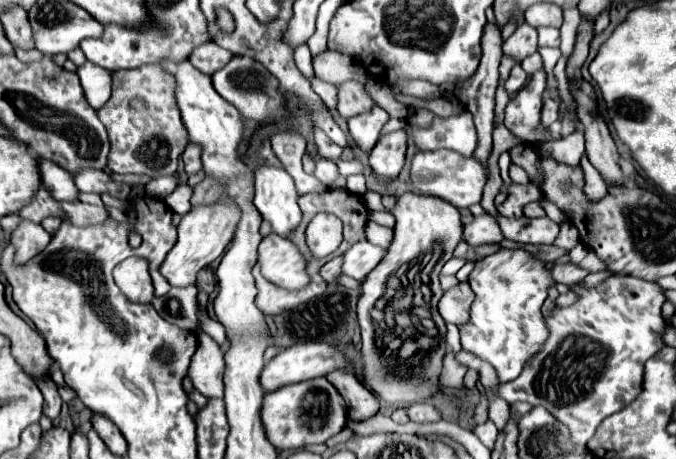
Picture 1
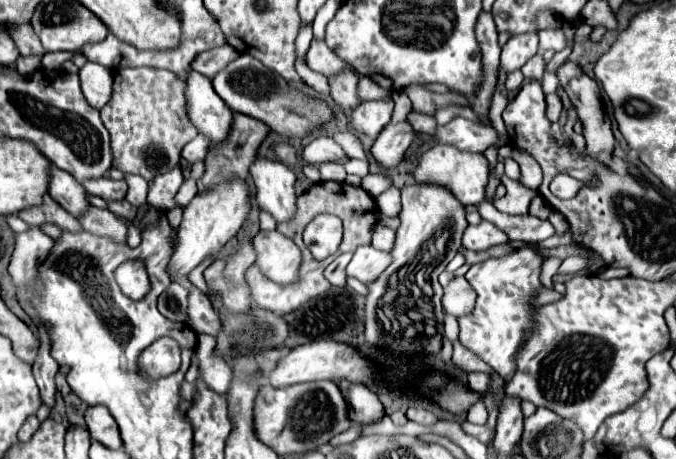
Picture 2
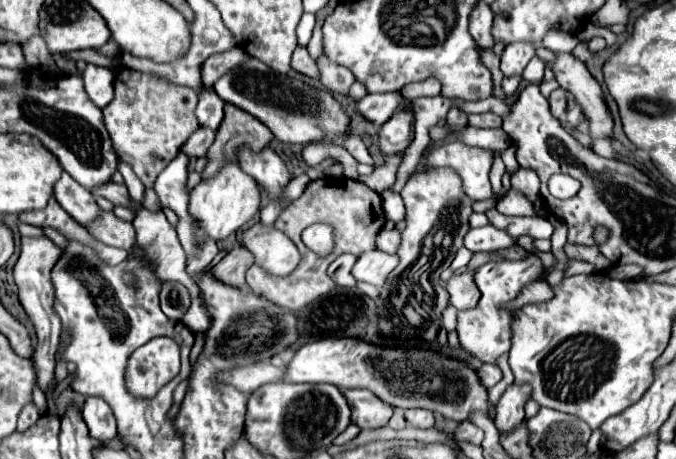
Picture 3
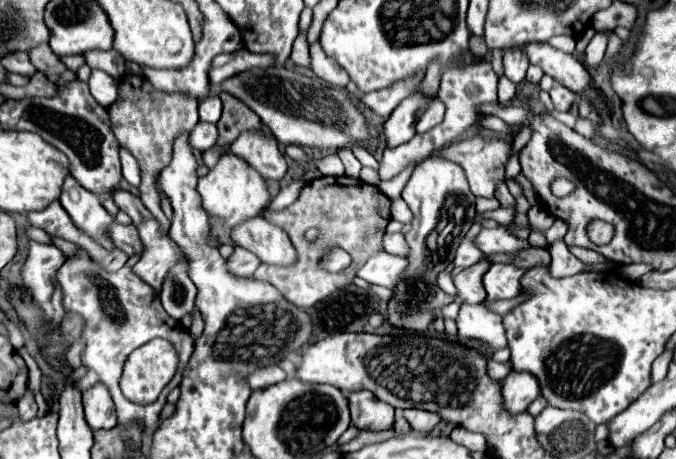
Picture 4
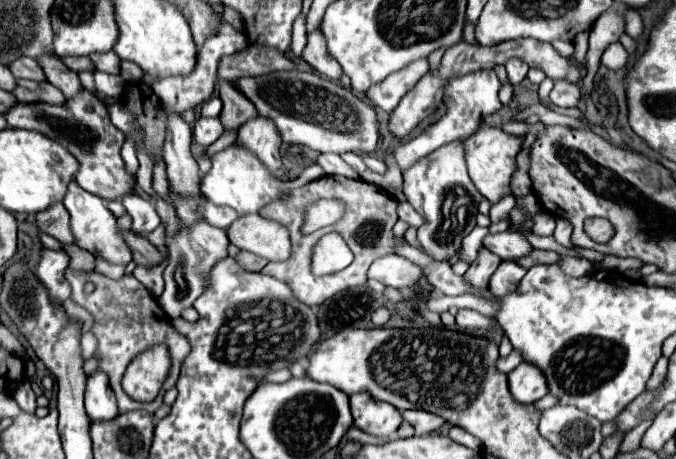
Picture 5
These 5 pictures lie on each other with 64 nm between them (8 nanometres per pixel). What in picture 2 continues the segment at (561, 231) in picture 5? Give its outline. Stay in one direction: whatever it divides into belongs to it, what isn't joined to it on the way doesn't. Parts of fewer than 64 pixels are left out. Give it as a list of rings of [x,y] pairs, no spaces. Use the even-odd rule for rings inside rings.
[[[480,202],[476,206],[476,210],[478,210],[478,214],[484,220],[496,224],[502,232],[506,232],[510,240],[520,240],[520,242],[526,242],[526,244],[536,244],[536,242],[542,242],[542,240],[546,240],[546,238],[556,234],[554,226],[548,220],[530,216],[530,214],[508,216],[508,214],[502,214],[502,212],[494,210],[494,206],[490,202]]]

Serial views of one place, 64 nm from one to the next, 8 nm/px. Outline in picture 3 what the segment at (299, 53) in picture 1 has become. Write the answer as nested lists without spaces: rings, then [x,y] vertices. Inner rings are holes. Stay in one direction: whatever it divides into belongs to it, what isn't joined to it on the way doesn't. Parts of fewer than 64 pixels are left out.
[[[304,14],[300,24],[298,24],[298,46],[306,48],[308,42],[310,42],[310,36],[312,36],[312,30],[314,30],[314,24],[316,24],[316,18],[314,16],[308,16]]]

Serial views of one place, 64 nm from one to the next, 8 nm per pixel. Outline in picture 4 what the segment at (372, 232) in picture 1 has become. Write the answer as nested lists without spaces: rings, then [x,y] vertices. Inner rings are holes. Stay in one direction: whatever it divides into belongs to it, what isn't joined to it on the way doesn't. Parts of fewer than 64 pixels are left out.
[[[396,232],[396,234],[384,234],[384,250],[388,254],[398,254],[398,256],[406,256],[408,254],[408,246],[404,244],[404,234]]]

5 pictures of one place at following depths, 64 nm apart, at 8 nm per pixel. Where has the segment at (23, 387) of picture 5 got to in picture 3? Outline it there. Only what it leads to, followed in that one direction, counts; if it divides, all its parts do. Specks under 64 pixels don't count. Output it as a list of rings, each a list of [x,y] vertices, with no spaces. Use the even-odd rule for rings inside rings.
[[[32,404],[32,408],[24,408],[24,412],[20,414],[20,424],[18,424],[18,430],[20,432],[26,432],[30,426],[34,426],[38,422],[38,412],[36,412],[36,406]]]

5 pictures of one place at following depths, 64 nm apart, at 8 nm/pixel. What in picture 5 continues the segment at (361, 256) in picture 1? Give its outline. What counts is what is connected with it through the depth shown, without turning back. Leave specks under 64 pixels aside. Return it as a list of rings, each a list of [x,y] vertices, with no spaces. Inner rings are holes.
[[[388,254],[370,264],[368,278],[374,278],[374,280],[382,282],[384,286],[404,288],[404,286],[412,286],[416,280],[420,280],[420,272],[422,272],[420,266],[412,264],[410,260],[396,256],[396,254]]]

